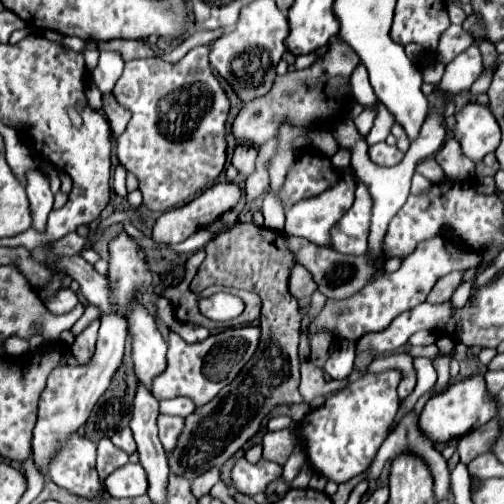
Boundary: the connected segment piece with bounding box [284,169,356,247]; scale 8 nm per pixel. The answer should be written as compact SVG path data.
M350 169L344 171L344 177L328 191L324 191L322 195L316 195L312 199L302 199L300 203L292 205L288 211L286 211L286 225L284 225L284 233L286 235L296 235L296 237L304 237L316 245L322 245L322 247L332 247L332 241L330 241L330 229L342 219L342 215L352 207L354 203L354 189L356 189L356 183L354 183L354 177L350 175Z

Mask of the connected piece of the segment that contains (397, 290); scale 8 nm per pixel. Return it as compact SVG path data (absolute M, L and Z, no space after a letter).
M428 239L416 247L408 259L402 261L400 269L394 273L384 273L376 281L368 283L360 293L352 295L352 299L344 299L344 303L326 303L326 307L320 311L320 315L328 315L326 323L320 323L318 317L310 323L308 331L316 331L316 327L328 327L336 339L360 339L366 333L376 333L388 327L388 323L400 315L402 311L410 311L412 307L420 305L426 301L428 293L432 291L434 283L448 275L450 271L464 271L470 267L478 265L478 255L476 253L458 253L456 247L444 239Z

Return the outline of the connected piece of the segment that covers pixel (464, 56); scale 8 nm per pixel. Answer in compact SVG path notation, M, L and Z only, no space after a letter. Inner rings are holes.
M472 45L446 65L446 73L440 81L440 95L450 95L462 89L470 89L480 71L482 71L482 57L478 47Z

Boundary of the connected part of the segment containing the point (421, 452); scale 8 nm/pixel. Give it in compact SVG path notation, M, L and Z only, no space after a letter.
M408 413L400 425L396 427L396 431L392 435L388 435L372 463L372 469L368 471L368 479L376 479L382 471L382 465L386 461L396 459L400 453L412 453L416 457L420 457L428 469L430 475L434 479L434 497L436 501L452 501L452 493L450 493L450 471L448 471L448 463L446 459L434 449L434 443L428 441L420 429L418 429L418 415L416 413Z

